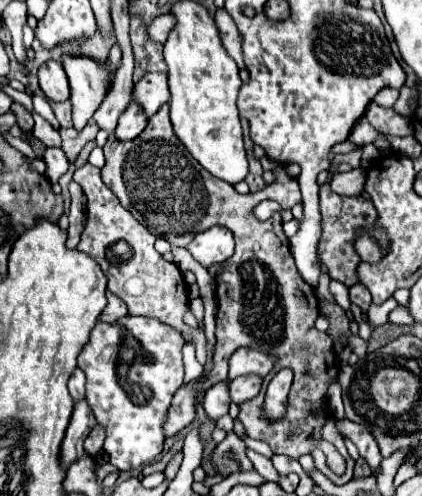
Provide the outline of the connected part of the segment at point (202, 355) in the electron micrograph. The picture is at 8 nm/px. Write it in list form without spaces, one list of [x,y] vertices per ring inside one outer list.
[[[86,164],[84,168],[78,168],[74,172],[74,180],[82,186],[84,190],[84,196],[88,200],[86,204],[86,212],[88,212],[88,218],[86,218],[86,228],[82,232],[82,238],[80,238],[80,244],[78,244],[78,250],[88,254],[104,272],[106,280],[108,280],[108,290],[116,296],[120,296],[126,306],[128,306],[128,314],[130,316],[148,316],[148,318],[156,318],[160,320],[162,324],[168,324],[172,326],[174,330],[178,330],[186,342],[192,342],[195,346],[196,360],[202,365],[206,363],[206,337],[205,332],[199,328],[190,328],[184,324],[182,316],[188,308],[188,292],[186,292],[186,284],[184,284],[184,276],[180,272],[180,268],[174,264],[174,262],[166,262],[162,260],[162,256],[154,250],[154,236],[134,220],[134,216],[116,200],[114,192],[108,190],[108,186],[104,186],[104,182],[100,180],[100,170],[92,164]]]

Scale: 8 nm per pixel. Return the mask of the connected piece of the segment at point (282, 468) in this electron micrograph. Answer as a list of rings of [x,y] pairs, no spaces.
[[[273,455],[271,458],[274,467],[281,476],[288,475],[289,473],[296,473],[299,475],[300,480],[302,476],[308,476],[304,471],[302,466],[298,461],[293,461],[289,459],[289,456],[286,455]]]

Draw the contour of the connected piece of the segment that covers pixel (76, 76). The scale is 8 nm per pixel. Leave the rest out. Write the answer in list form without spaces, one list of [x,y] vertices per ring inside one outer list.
[[[64,54],[62,66],[68,74],[72,90],[72,122],[80,132],[106,98],[112,84],[112,74],[106,70],[106,62],[98,62],[82,54]]]

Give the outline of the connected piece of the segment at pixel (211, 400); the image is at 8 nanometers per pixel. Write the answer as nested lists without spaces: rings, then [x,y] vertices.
[[[228,380],[218,382],[214,386],[210,386],[206,390],[206,400],[204,400],[204,410],[210,418],[220,418],[224,414],[228,414],[228,406],[230,406],[230,392],[228,392]]]

